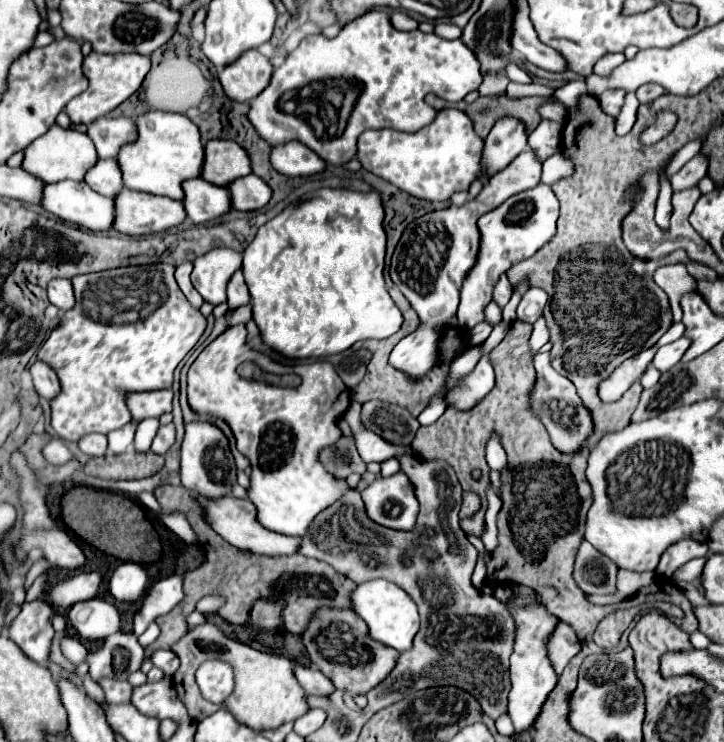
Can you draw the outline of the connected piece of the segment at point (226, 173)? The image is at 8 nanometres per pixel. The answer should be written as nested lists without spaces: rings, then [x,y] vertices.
[[[232,140],[206,142],[206,162],[202,176],[214,186],[228,186],[236,178],[252,174],[248,152]]]

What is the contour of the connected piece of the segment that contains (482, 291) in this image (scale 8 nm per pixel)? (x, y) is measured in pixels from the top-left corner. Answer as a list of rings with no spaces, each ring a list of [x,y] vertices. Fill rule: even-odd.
[[[538,184],[536,188],[524,190],[512,198],[508,198],[504,204],[500,204],[496,210],[484,214],[478,220],[478,228],[482,234],[480,240],[480,254],[476,260],[476,266],[472,268],[472,274],[466,276],[462,294],[460,294],[460,306],[458,306],[458,324],[466,330],[474,328],[480,322],[486,322],[484,308],[492,302],[494,286],[510,266],[530,258],[536,254],[544,242],[548,242],[556,232],[556,220],[558,220],[558,198],[554,196],[552,188],[546,184]]]

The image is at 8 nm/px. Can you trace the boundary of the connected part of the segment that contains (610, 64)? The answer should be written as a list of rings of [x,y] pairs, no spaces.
[[[606,54],[604,58],[600,58],[600,62],[596,62],[594,74],[600,74],[600,76],[612,74],[612,70],[614,70],[616,66],[620,66],[624,60],[626,60],[626,58],[624,58],[622,54]]]

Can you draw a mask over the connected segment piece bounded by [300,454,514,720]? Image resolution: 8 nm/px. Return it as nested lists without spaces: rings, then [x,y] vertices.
[[[412,454],[398,456],[398,460],[402,464],[402,472],[406,472],[408,478],[412,478],[416,496],[420,500],[420,516],[418,516],[414,530],[410,532],[390,530],[386,526],[372,522],[364,510],[360,492],[348,492],[334,506],[326,508],[324,512],[316,516],[306,536],[302,538],[300,554],[328,562],[336,572],[348,576],[356,584],[376,580],[376,578],[386,578],[394,582],[396,586],[400,586],[402,590],[406,590],[406,594],[410,594],[418,606],[422,626],[414,638],[412,650],[402,652],[390,676],[368,692],[368,708],[362,712],[378,712],[422,688],[456,686],[456,688],[470,692],[480,702],[484,714],[488,714],[492,720],[498,720],[502,714],[508,712],[506,710],[508,708],[508,686],[510,686],[508,666],[510,666],[510,654],[512,654],[512,644],[514,644],[514,622],[504,604],[500,604],[490,594],[482,594],[472,584],[472,572],[474,572],[478,554],[458,524],[462,488],[458,484],[454,470],[446,462],[438,462],[438,460],[426,462]]]

